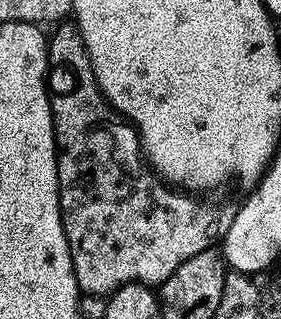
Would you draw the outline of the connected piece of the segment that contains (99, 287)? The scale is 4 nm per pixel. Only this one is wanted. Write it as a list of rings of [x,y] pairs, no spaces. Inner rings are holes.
[[[59,23],[54,26],[55,34],[50,34],[47,43],[47,87],[51,99],[51,114],[53,115],[53,127],[55,128],[55,152],[58,153],[57,159],[57,179],[59,180],[59,214],[63,220],[63,230],[65,239],[71,248],[71,258],[73,259],[73,271],[75,278],[83,293],[101,293],[110,295],[123,285],[150,285],[158,287],[162,285],[185,259],[193,259],[193,255],[201,255],[201,251],[212,248],[222,238],[223,234],[233,223],[235,218],[236,206],[230,205],[227,201],[214,201],[211,195],[202,201],[202,196],[192,195],[187,191],[180,191],[164,181],[154,169],[151,168],[142,148],[139,134],[134,125],[127,118],[122,117],[107,102],[107,96],[101,91],[101,87],[95,78],[95,72],[91,66],[91,60],[85,47],[85,39],[81,35],[78,25],[74,23]]]

